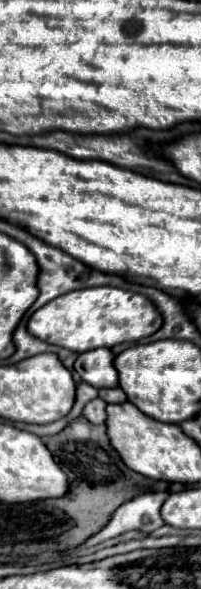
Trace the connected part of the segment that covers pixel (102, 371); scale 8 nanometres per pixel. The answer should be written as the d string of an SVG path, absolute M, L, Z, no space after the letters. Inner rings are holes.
M98 348L98 352L84 352L78 356L74 370L84 382L94 388L114 388L118 386L118 372L114 368L114 354L108 348Z

